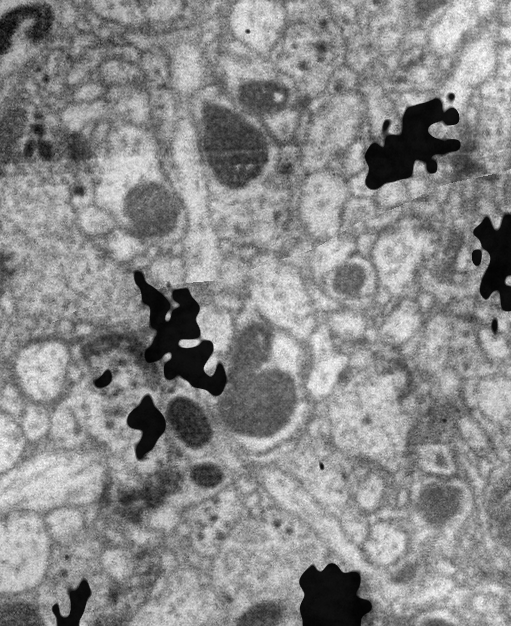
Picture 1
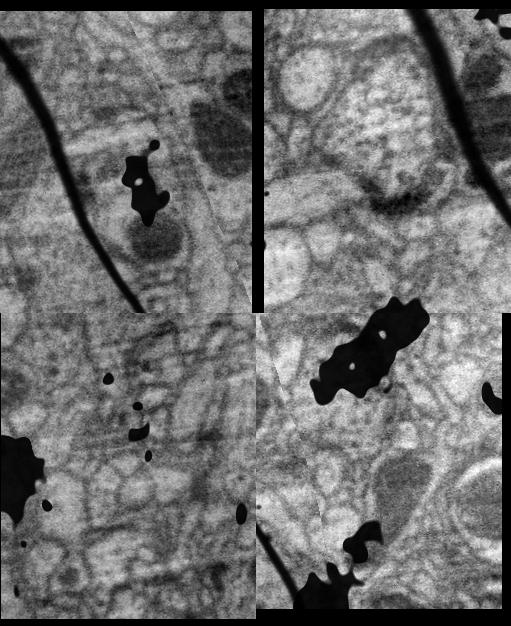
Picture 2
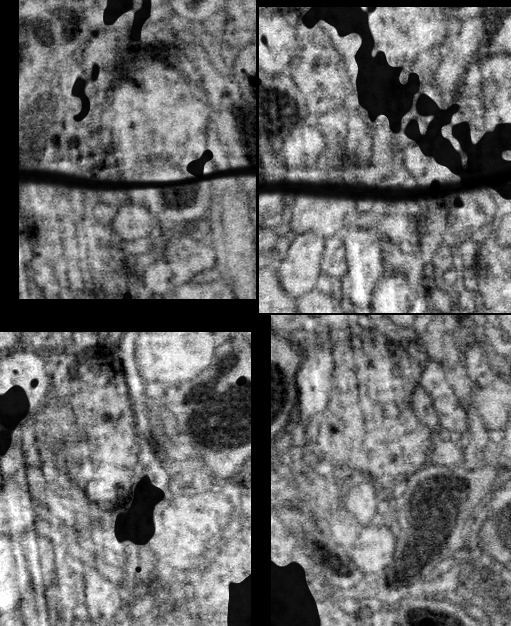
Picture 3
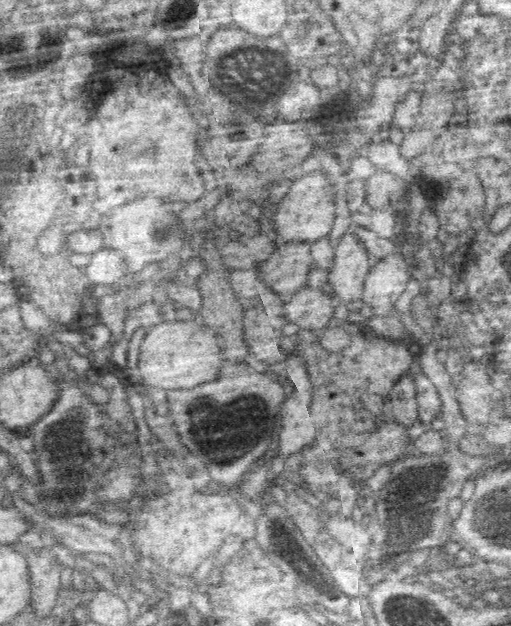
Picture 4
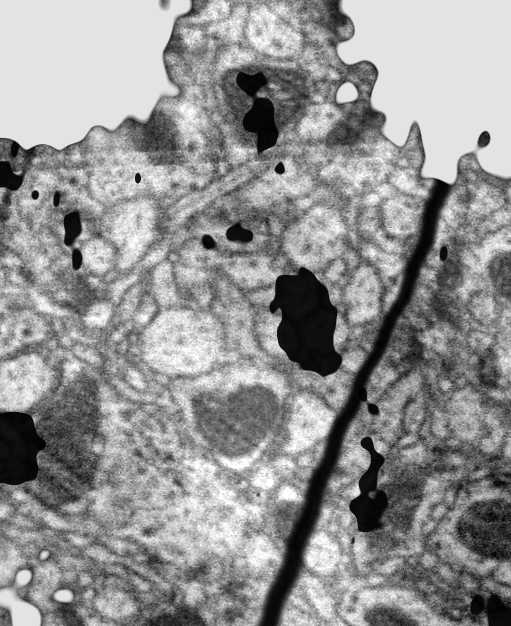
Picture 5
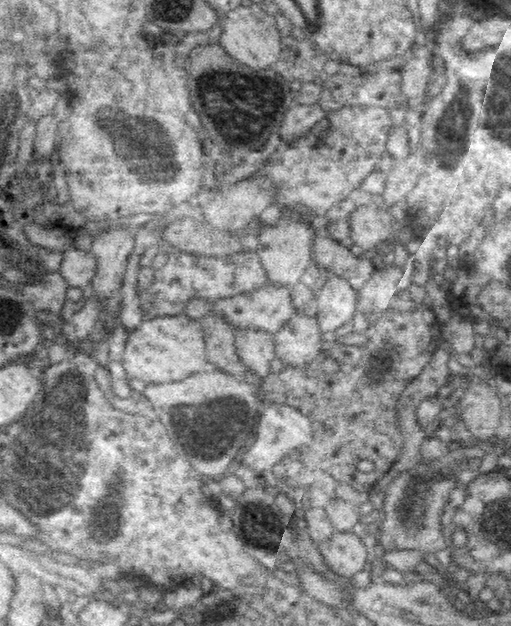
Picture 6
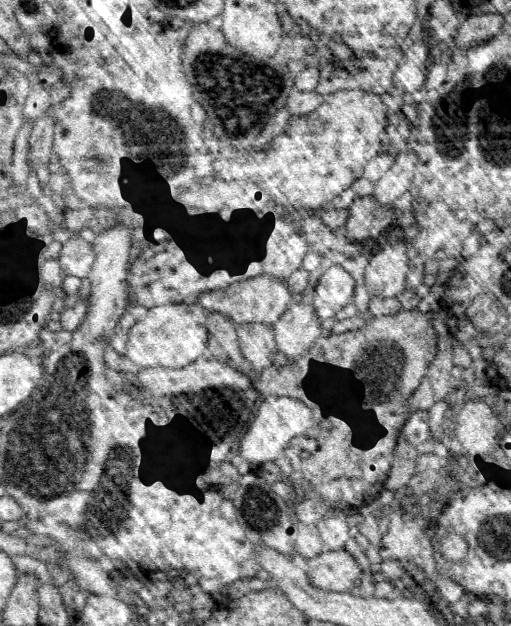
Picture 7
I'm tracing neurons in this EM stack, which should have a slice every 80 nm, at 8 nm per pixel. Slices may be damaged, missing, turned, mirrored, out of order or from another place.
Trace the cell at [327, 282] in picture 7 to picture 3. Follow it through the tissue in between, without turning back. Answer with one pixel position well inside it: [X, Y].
[365, 249]

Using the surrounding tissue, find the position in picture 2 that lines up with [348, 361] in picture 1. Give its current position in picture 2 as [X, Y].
[315, 338]

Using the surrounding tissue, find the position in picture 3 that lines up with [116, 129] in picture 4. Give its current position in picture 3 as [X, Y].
[132, 113]

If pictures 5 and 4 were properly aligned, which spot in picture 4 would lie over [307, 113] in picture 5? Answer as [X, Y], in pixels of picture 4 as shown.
[288, 91]

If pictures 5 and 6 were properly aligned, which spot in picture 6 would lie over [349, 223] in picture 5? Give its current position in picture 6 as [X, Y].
[327, 230]

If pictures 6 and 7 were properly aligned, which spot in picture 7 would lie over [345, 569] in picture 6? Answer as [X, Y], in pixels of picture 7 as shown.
[341, 582]

